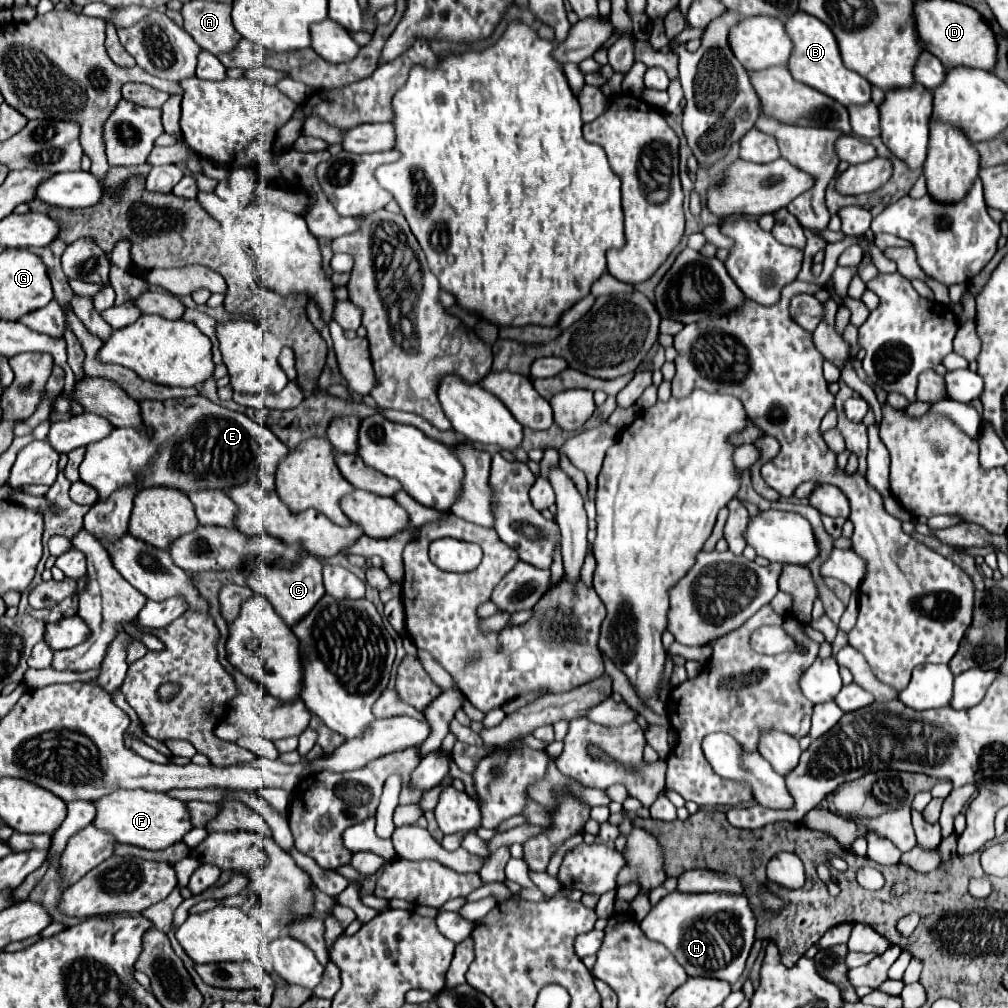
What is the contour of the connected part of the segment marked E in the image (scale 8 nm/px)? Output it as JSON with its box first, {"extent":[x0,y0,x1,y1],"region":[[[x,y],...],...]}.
{"extent":[79,394,289,502],"region":[[[199,394],[173,400],[141,400],[139,408],[145,430],[113,428],[107,438],[87,446],[79,474],[81,482],[97,490],[99,502],[105,502],[113,492],[127,486],[135,486],[137,490],[165,486],[185,494],[197,490],[229,490],[257,478],[259,456],[277,456],[277,462],[281,462],[289,454],[289,448],[267,426],[261,426],[245,414],[219,406]]]}

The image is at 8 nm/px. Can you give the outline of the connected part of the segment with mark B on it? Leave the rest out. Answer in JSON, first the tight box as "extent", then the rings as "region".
{"extent":[785,12,871,106],"region":[[[797,12],[793,14],[793,18],[789,18],[785,22],[785,28],[789,30],[789,36],[793,38],[793,54],[789,58],[789,70],[791,76],[819,92],[823,92],[825,96],[837,100],[843,106],[863,106],[867,102],[871,102],[871,84],[861,78],[859,74],[853,74],[851,70],[847,70],[843,66],[841,60],[841,52],[837,46],[837,40],[833,36],[833,32],[815,16],[805,14],[805,12]]]}

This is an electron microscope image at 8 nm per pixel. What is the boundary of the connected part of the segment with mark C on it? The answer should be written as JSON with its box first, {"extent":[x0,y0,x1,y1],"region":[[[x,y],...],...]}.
{"extent":[247,556,325,628],"region":[[[315,556],[301,558],[301,562],[297,562],[291,570],[277,568],[277,566],[257,566],[257,570],[253,570],[247,576],[247,584],[255,592],[265,594],[271,600],[273,608],[277,610],[277,614],[285,620],[285,624],[293,628],[297,622],[301,622],[313,610],[313,606],[325,594],[325,586],[323,586],[323,578],[321,578],[321,568],[323,566],[321,566],[321,562]]]}

